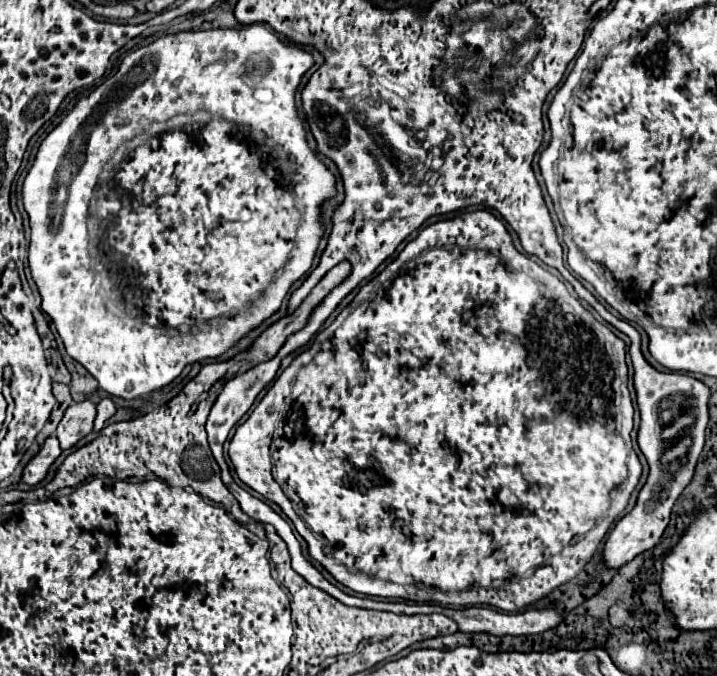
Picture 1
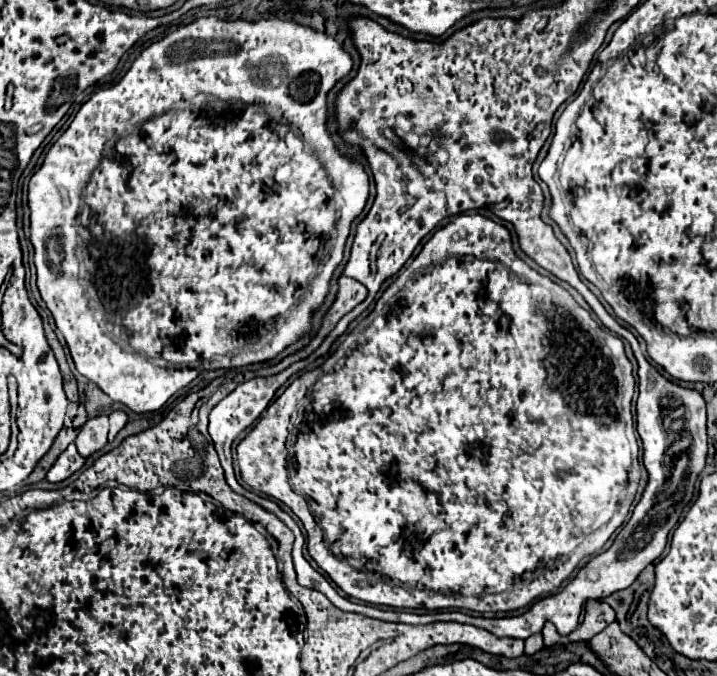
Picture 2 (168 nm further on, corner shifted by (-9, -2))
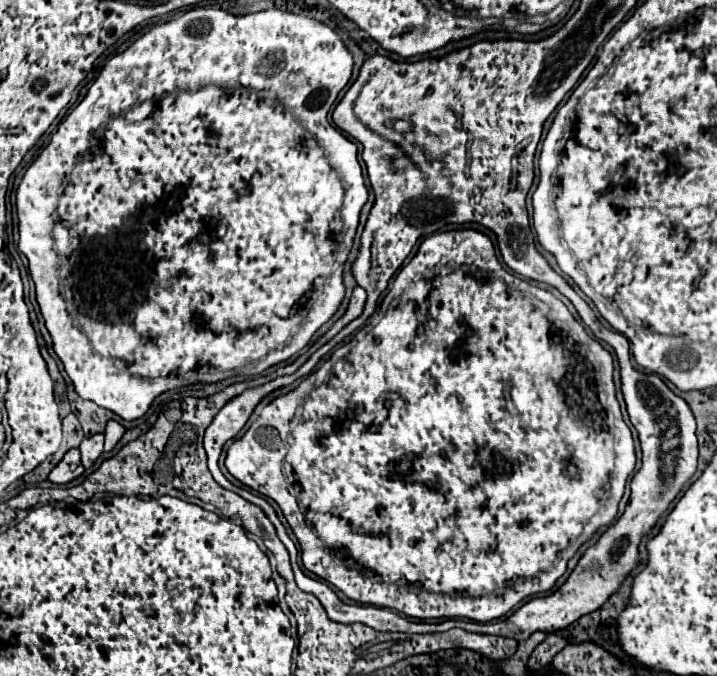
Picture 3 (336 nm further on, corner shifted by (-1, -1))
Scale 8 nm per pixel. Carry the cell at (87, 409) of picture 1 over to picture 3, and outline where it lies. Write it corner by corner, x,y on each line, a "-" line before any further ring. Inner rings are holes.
96,434
96,436
84,438
82,444
80,444
80,452
82,452
84,468
90,468
104,452
104,434

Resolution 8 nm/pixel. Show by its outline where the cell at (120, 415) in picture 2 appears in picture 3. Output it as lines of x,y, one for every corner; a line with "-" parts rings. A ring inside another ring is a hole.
108,422
108,426
106,426
106,432
104,432
104,436
106,436
106,444
104,444
104,450
106,452
110,452
110,450
114,450
114,446
120,442
120,438
124,436
124,426
120,424
120,422

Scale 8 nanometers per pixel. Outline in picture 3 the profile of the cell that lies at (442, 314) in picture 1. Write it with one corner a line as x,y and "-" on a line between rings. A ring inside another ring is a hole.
450,230
450,232
438,232
438,234
432,234
428,236
420,248
418,248
418,254
398,272
396,280
394,280
394,286
392,290
388,292
388,296
384,298
384,304
382,308
388,308
378,322
372,322
372,330
370,326
360,330
348,344
340,346
334,350
334,354
330,356
330,360
326,360
322,364
322,368
318,368
314,374
310,374
308,378
302,380
302,384
284,394
284,396
278,396
276,400
272,400
260,414
258,420
252,422
252,426
248,428
248,432
236,440
230,448
228,448
228,456
226,456
226,468
228,472
240,480
244,486
260,492
262,496
268,496
272,498
286,522
290,524
294,536
298,538
298,544
302,548
302,562
304,562
304,568
314,572
316,576
320,576
322,580
326,580
328,584
336,586
338,590
342,590
348,598
356,600
356,602
362,602
362,604
372,604
372,606
384,606
384,608
390,608
394,612
400,612
404,616
410,616
410,618
420,618
420,620
436,620
436,618
466,618
466,620
476,620
476,622
490,622
494,618
500,618
504,614
508,614
516,604
520,604
522,600
534,596
534,594
540,594
540,592
546,592
550,590
556,580
566,572
566,562
576,554
576,550
602,526
608,526
614,522
614,516
616,516
616,510
618,510
618,502
624,494
624,484
626,484
626,478
628,474
634,470
634,464
636,464
636,456
634,456
634,442
632,442
631,431
628,430
628,426
624,424
622,420
622,414
620,414
620,406
616,402
616,394
614,394
614,380
612,380
612,372
614,372
614,362
612,362
612,356
574,320
574,316
568,312
568,308
556,298
552,296
548,290
542,290
538,286
532,286
524,280
520,280
516,274
510,274
502,268
502,264
498,262
496,258
496,252
494,252
494,246
490,242
490,238
482,232
476,232
476,230
-
310,394
310,400
312,400
312,408
304,408
306,404
306,398

